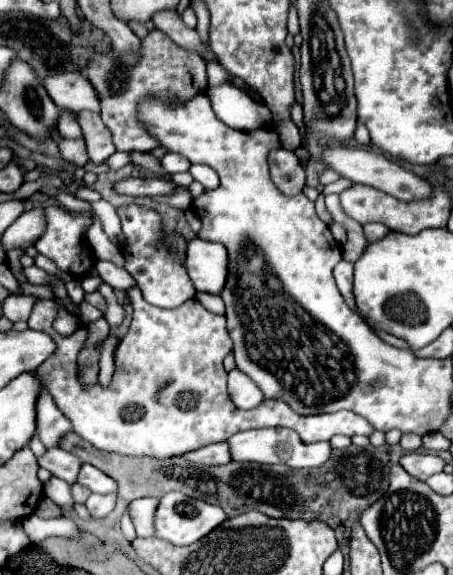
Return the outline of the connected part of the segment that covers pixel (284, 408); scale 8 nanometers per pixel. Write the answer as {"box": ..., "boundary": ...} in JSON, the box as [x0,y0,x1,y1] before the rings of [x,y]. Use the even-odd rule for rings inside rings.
{"box":[29,285,371,459],"boundary":[[[137,285],[127,291],[130,304],[133,307],[132,321],[123,345],[119,345],[115,353],[115,371],[111,377],[111,383],[103,387],[101,383],[95,385],[83,385],[79,379],[79,367],[77,367],[77,355],[85,347],[85,341],[89,337],[87,327],[79,327],[69,337],[61,337],[53,331],[51,323],[57,313],[57,303],[51,299],[39,299],[31,311],[29,327],[35,331],[47,333],[57,349],[51,357],[35,369],[35,377],[41,381],[41,385],[51,393],[55,405],[61,409],[61,413],[71,421],[73,431],[81,435],[85,441],[95,445],[103,451],[133,455],[133,457],[157,457],[157,459],[169,459],[177,455],[185,455],[189,451],[195,451],[199,447],[227,441],[231,435],[245,431],[245,429],[261,429],[261,427],[289,427],[299,433],[299,437],[305,443],[315,441],[329,441],[333,435],[371,435],[371,425],[363,421],[363,417],[351,413],[351,411],[337,411],[337,413],[323,413],[323,415],[299,415],[295,413],[285,401],[281,399],[265,399],[261,405],[257,405],[251,411],[239,409],[233,405],[233,401],[227,395],[227,373],[223,369],[223,359],[233,349],[233,341],[225,329],[225,317],[209,313],[195,297],[185,301],[181,307],[175,309],[159,309],[149,305],[141,294]]]}

